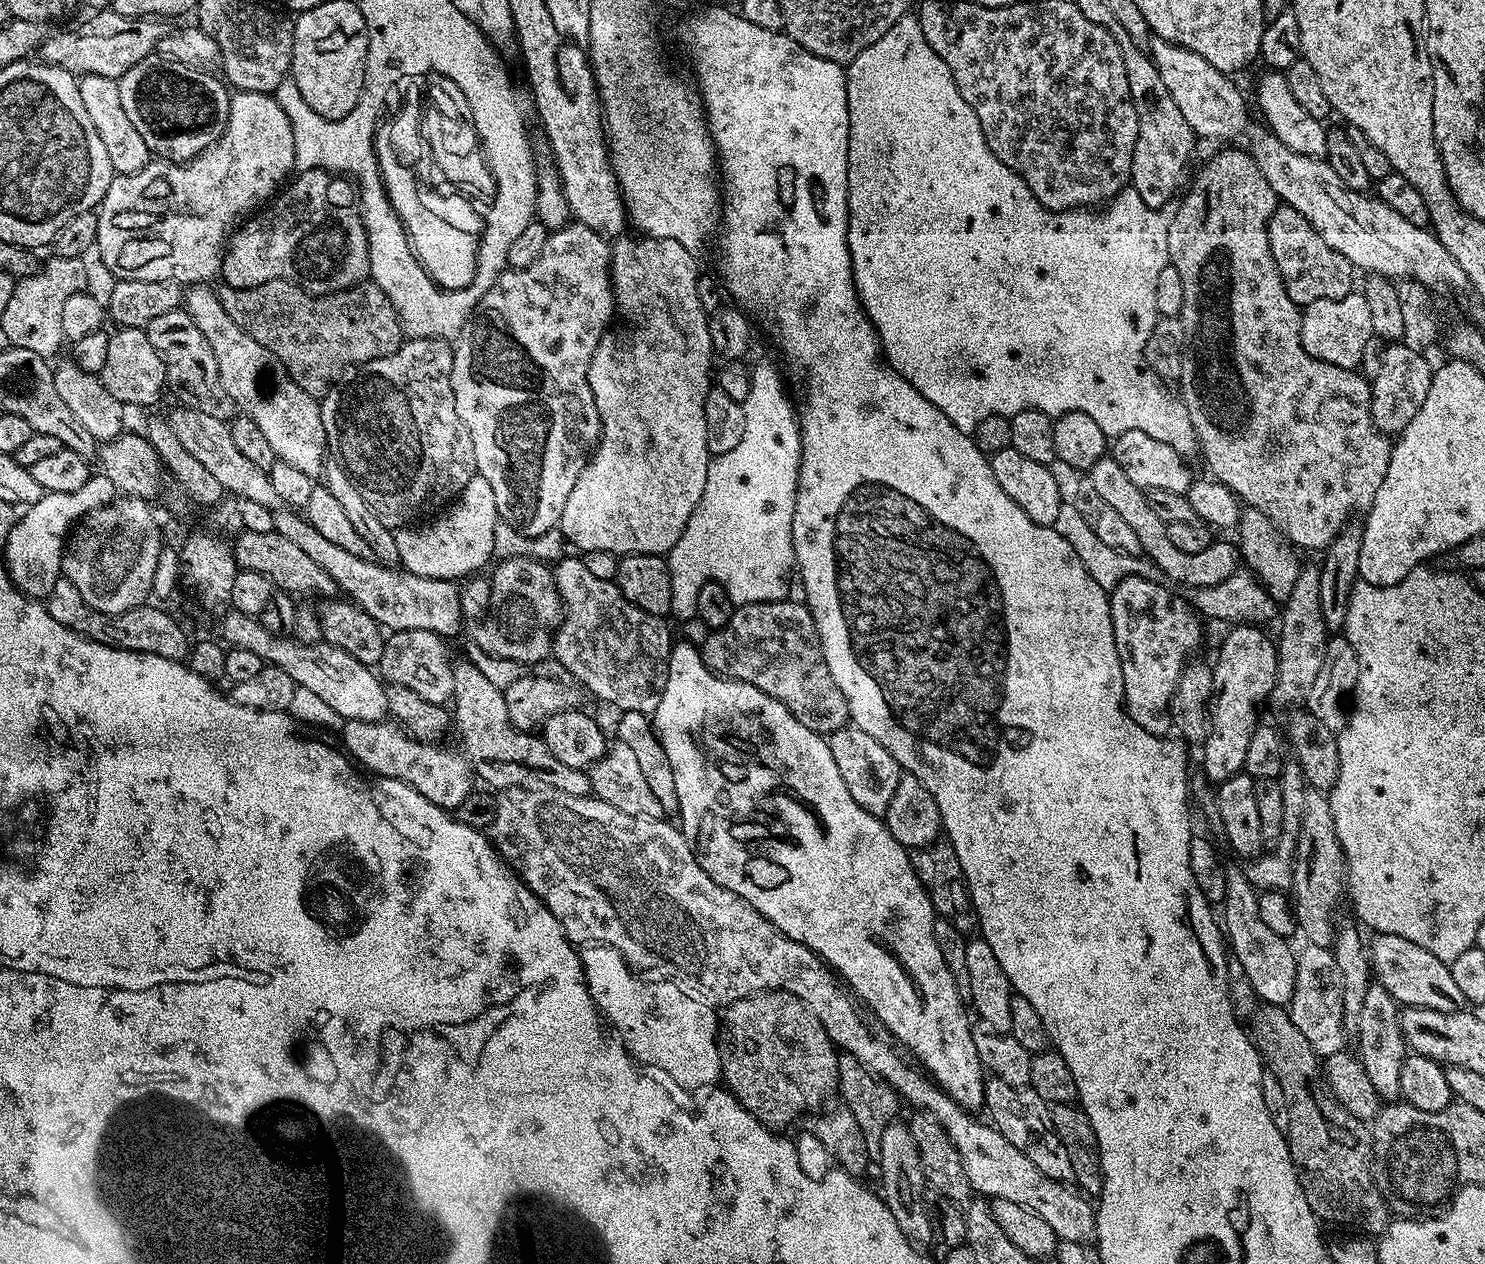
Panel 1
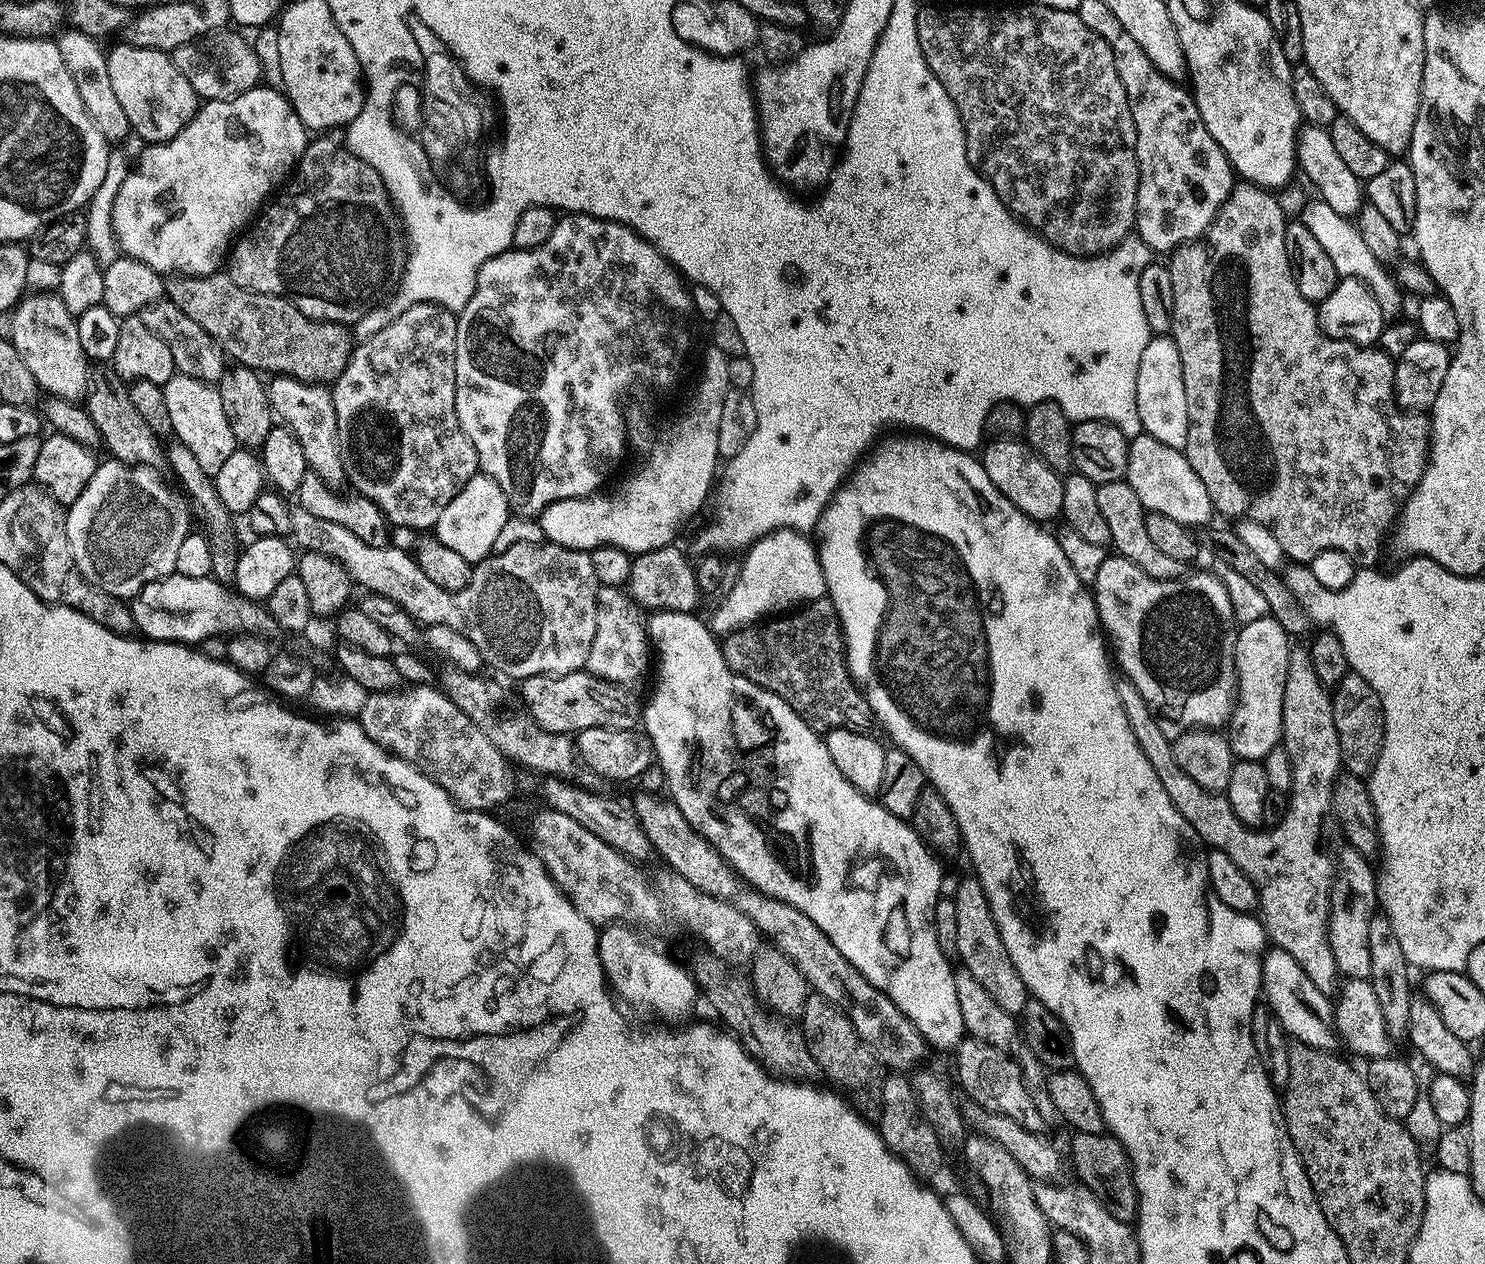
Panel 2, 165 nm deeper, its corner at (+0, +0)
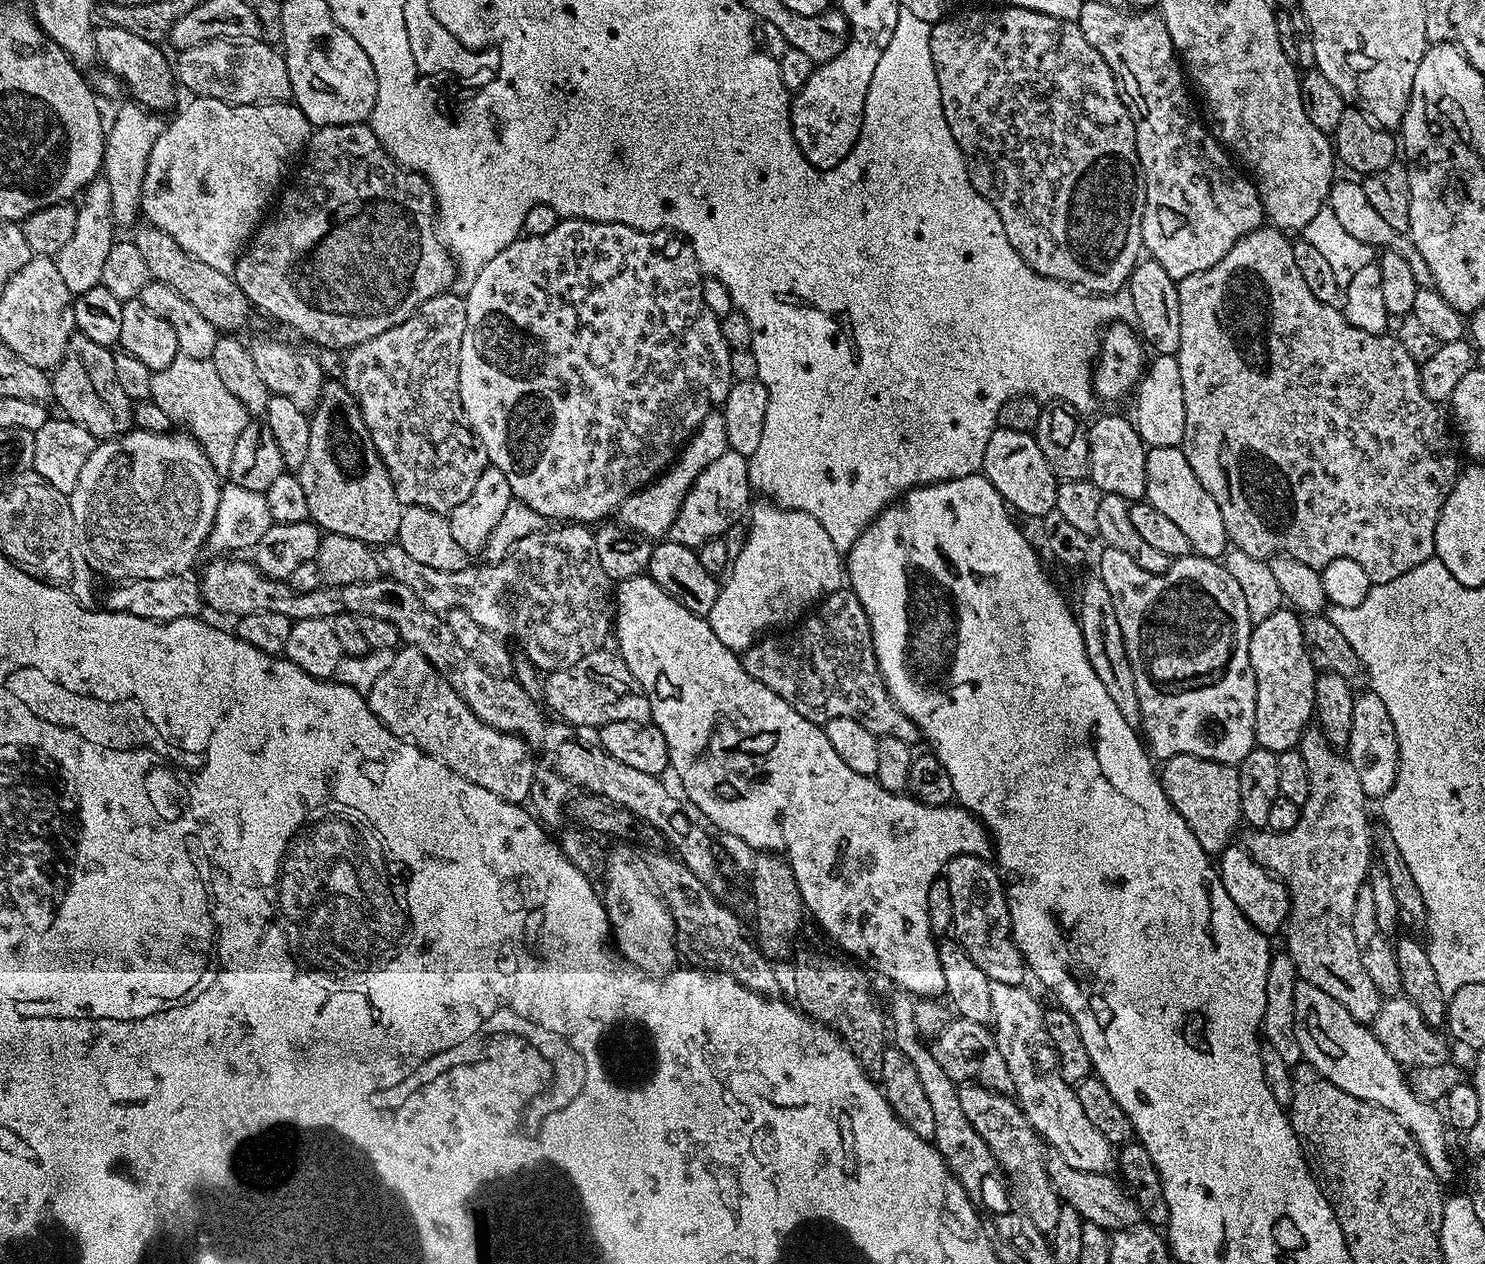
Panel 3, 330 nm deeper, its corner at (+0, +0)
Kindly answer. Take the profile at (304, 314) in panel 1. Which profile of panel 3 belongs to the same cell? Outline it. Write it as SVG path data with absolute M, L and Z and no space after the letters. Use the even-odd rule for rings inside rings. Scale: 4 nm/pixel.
M144 222L141 228L130 236L134 246L138 246L138 251L142 253L142 258L146 261L146 270L150 270L153 280L162 282L170 286L170 290L175 290L177 294L182 294L190 306L198 309L198 314L210 322L210 326L216 328L220 334L236 334L239 328L244 328L248 324L248 319L254 315L252 303L242 294L242 290L236 285L235 279L229 273L214 270L214 266L206 266L206 262L198 262L170 234L158 230L154 225Z

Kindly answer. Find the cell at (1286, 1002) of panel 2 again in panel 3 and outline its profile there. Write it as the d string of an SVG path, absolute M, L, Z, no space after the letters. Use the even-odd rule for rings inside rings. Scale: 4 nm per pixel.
M1298 982L1294 986L1294 1026L1300 1055L1307 1063L1325 1076L1338 1090L1356 1098L1390 1110L1402 1126L1411 1132L1421 1155L1442 1182L1453 1174L1446 1146L1446 1120L1433 1104L1420 1100L1414 1094L1405 1069L1378 1042L1367 1024L1360 1024L1330 994L1322 994L1318 986Z

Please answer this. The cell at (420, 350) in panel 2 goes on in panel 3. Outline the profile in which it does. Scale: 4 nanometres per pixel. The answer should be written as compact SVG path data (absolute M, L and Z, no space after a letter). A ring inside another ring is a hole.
M445 290L438 296L431 296L428 300L421 300L415 312L410 314L398 326L390 326L382 334L370 338L366 342L357 344L355 348L347 353L344 360L344 376L342 383L348 387L348 392L356 400L360 408L360 414L364 419L366 430L374 442L376 452L382 458L382 462L390 476L390 482L394 486L396 499L404 506L422 506L426 510L434 510L441 514L447 514L454 510L454 506L459 506L461 502L466 502L470 494L474 491L474 485L477 484L478 478L482 478L485 468L489 467L488 455L486 450L481 446L476 438L475 432L468 426L467 420L464 419L462 402L460 401L460 379L458 370L460 369L460 347L462 346L462 334L466 330L466 299L463 295L457 294L452 290Z

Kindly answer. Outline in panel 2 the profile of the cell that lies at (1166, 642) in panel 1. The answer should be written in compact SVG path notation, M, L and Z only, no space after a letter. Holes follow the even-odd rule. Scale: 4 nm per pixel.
M1108 554L1105 555L1102 566L1098 566L1098 578L1094 585L1094 595L1096 597L1096 609L1100 615L1100 626L1110 641L1115 663L1118 668L1118 663L1120 663L1120 668L1124 671L1121 673L1135 686L1138 694L1142 694L1142 702L1146 702L1146 706L1154 714L1158 726L1162 726L1162 734L1166 734L1168 740L1177 740L1183 732L1191 732L1192 729L1199 726L1216 730L1227 725L1228 718L1232 714L1232 705L1236 695L1236 633L1238 625L1234 610L1230 606L1230 594L1226 590L1226 586L1222 586L1222 582L1217 576L1208 571L1196 572L1193 576L1185 574L1178 580L1159 580L1158 578L1150 578L1150 574L1138 570L1138 566L1134 566L1134 562L1130 562L1125 556Z

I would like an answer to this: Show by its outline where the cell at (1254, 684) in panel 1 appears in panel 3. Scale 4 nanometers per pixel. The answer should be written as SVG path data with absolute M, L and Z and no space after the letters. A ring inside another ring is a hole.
M1281 606L1266 622L1254 625L1248 649L1256 679L1256 743L1277 754L1296 748L1314 716L1314 686L1318 675L1318 669L1306 654L1301 617Z

